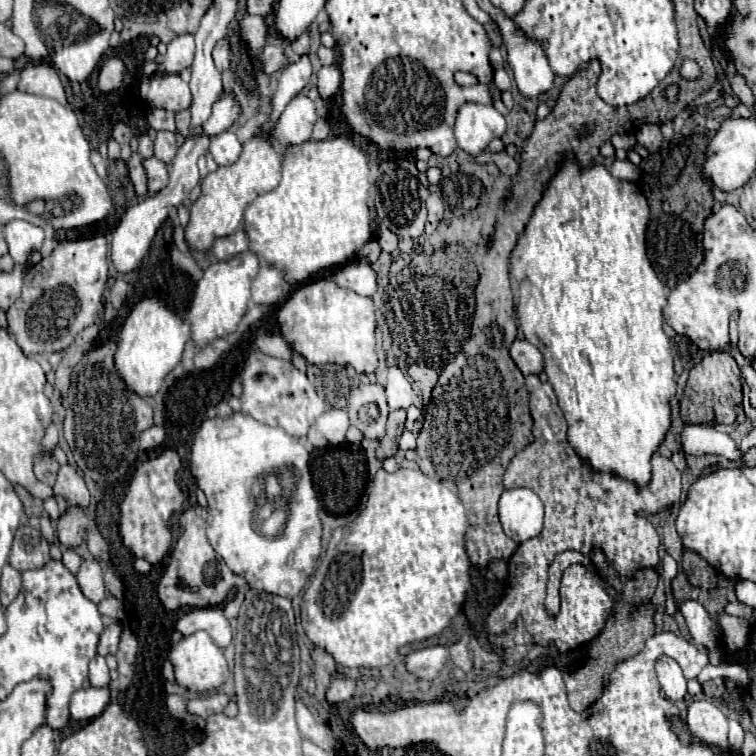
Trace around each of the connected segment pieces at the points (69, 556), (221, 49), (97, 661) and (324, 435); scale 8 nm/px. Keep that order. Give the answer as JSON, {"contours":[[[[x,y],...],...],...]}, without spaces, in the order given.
{"contours":[[[[66,548],[64,550],[64,556],[62,556],[62,562],[64,562],[64,566],[72,572],[72,574],[76,574],[78,572],[78,568],[80,568],[80,556],[74,552],[74,550],[70,550],[70,548]]],[[[218,42],[216,48],[214,48],[214,62],[216,62],[216,68],[218,70],[224,70],[228,68],[230,64],[230,42]]],[[[96,654],[96,658],[92,658],[90,662],[90,684],[94,688],[106,688],[110,684],[110,674],[108,674],[108,666],[104,656]]],[[[330,408],[326,410],[316,422],[312,422],[306,440],[314,448],[326,448],[328,445],[336,446],[344,442],[344,434],[350,426],[346,410]]]]}

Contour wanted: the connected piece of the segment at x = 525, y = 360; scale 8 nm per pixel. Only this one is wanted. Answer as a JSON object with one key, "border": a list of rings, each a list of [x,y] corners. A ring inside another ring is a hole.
{"border":[[[514,340],[514,344],[510,346],[510,356],[524,376],[542,372],[544,358],[542,358],[540,350],[536,346],[532,346],[528,340]]]}

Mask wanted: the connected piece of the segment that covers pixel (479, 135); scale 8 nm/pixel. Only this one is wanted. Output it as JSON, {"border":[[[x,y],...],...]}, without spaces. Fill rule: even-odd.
{"border":[[[468,102],[458,112],[454,132],[458,146],[466,154],[476,156],[486,150],[490,140],[500,138],[506,132],[506,120],[494,106]]]}

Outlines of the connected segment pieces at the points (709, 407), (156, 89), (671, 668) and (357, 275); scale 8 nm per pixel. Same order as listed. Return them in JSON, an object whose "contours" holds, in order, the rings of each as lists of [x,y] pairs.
{"contours":[[[[728,352],[708,354],[700,364],[690,370],[684,390],[682,418],[688,424],[734,424],[742,397],[741,371],[738,370],[736,360]]],[[[154,74],[140,84],[140,96],[150,106],[180,112],[190,108],[192,94],[178,74]]],[[[660,656],[656,662],[658,682],[670,700],[682,700],[686,694],[686,678],[674,658]]],[[[354,262],[334,274],[334,282],[340,288],[354,290],[360,296],[372,296],[376,292],[376,272],[368,262]]]]}

